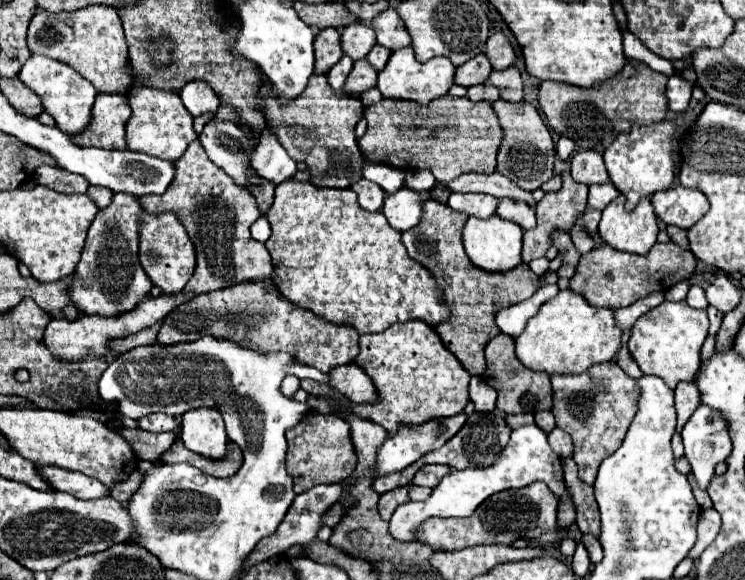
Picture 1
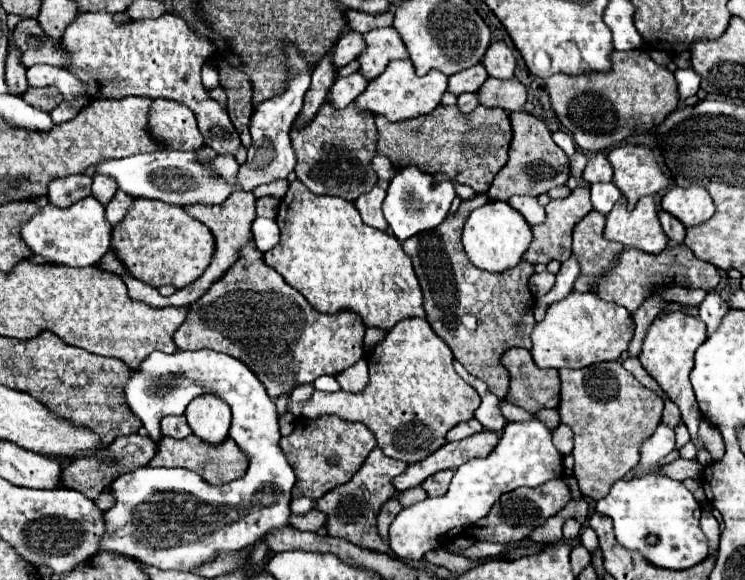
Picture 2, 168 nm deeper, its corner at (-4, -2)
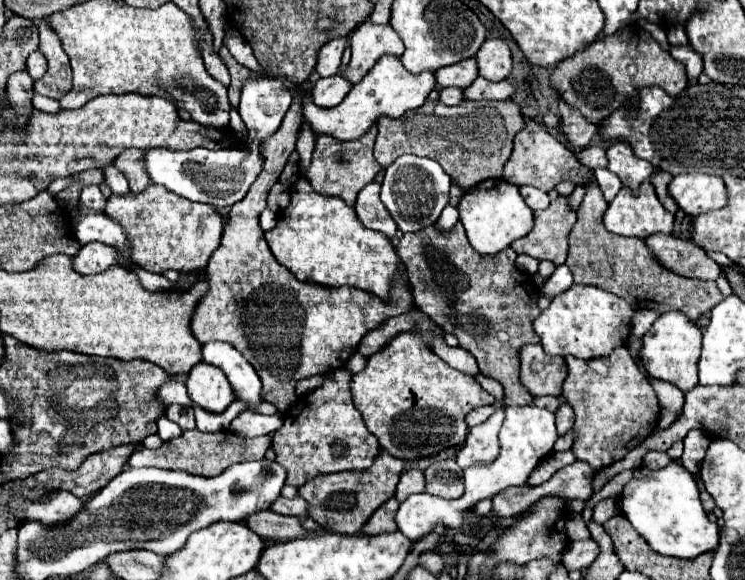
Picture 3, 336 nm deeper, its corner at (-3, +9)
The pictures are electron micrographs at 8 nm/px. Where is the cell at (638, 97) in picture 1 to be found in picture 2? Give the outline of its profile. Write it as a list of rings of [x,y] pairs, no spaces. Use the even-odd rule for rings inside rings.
[[[626,50],[626,52],[612,52],[610,54],[612,68],[604,74],[600,72],[586,72],[584,76],[568,76],[568,74],[556,74],[546,80],[546,88],[552,100],[552,108],[562,122],[562,126],[574,134],[574,142],[586,150],[586,152],[602,152],[608,150],[628,136],[650,132],[656,124],[660,124],[670,112],[678,108],[680,94],[676,88],[674,74],[656,64],[646,50]]]

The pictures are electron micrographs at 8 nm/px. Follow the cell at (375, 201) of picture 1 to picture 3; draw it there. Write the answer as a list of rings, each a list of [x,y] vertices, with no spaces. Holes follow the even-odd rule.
[[[375,181],[365,185],[357,195],[355,211],[357,211],[357,217],[363,221],[365,227],[375,229],[375,231],[383,231],[387,237],[395,237],[397,225],[391,219],[391,215],[387,213],[385,205],[381,203],[379,189],[381,189],[381,185]]]

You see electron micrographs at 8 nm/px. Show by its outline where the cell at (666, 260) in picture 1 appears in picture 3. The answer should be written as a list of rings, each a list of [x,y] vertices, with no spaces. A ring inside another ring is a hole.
[[[651,235],[645,239],[647,249],[665,269],[695,279],[717,279],[721,267],[707,257],[707,251],[693,241],[673,235]]]

